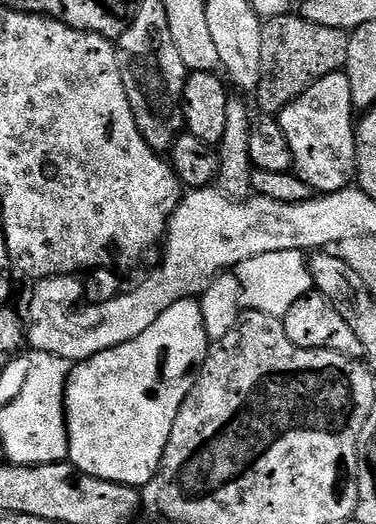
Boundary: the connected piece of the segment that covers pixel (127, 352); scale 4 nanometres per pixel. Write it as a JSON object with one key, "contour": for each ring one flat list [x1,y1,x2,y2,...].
{"contour":[[191,299,172,303,172,307,168,307,144,335,136,335,136,339,128,343,77,362,71,368,66,384,69,464,96,479,135,487,149,486,158,473,168,435,172,435,172,423,176,423,176,415,194,385,196,370,206,360,211,344,204,329,201,303]]}

